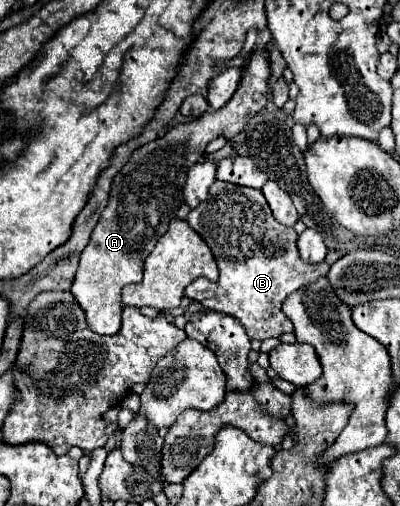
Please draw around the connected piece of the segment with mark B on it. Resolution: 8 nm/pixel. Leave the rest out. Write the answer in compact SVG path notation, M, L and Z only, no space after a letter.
M214 181L208 199L190 211L186 221L210 245L220 267L220 279L216 283L206 279L192 281L186 287L186 297L202 303L206 309L230 313L240 319L250 339L262 341L266 337L294 333L292 321L282 313L282 303L294 291L324 277L328 265L302 263L296 249L296 231L282 227L272 217L264 195L258 189Z

